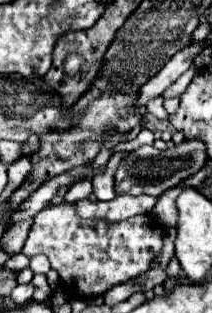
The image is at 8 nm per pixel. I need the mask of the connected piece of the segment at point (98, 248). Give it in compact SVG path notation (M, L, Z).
M60 203L54 207L42 209L34 217L34 225L28 233L22 253L26 253L28 257L44 253L50 259L52 269L58 271L60 281L66 285L70 295L92 297L92 295L104 295L116 283L124 283L124 281L148 271L148 265L160 253L160 249L162 249L162 225L152 215L134 215L120 223L108 223L108 221L100 221L100 219L78 219L74 205Z

